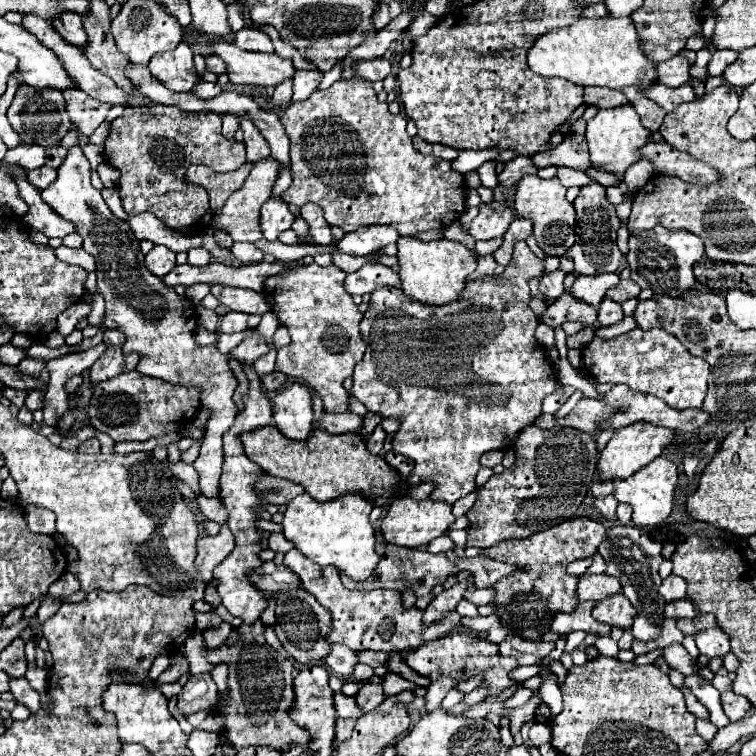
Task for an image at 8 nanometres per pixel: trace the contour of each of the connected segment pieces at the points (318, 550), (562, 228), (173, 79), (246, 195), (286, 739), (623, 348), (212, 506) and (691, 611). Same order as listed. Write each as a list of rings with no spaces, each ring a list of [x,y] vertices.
[[[346,493],[332,501],[316,501],[310,495],[296,495],[284,511],[284,537],[294,543],[308,559],[318,565],[334,565],[356,581],[364,581],[376,567],[378,555],[374,551],[374,525],[368,521],[372,501],[362,493]]]
[[[524,175],[516,185],[514,209],[520,217],[530,219],[534,223],[534,237],[538,241],[538,247],[546,255],[562,257],[574,245],[576,235],[572,227],[576,223],[576,211],[574,205],[566,199],[566,187],[560,183],[558,177],[542,179],[538,175]]]
[[[180,43],[172,53],[154,55],[148,63],[150,73],[172,91],[190,91],[198,83],[198,75],[192,61],[188,43]]]
[[[266,157],[266,159],[256,161],[256,163],[252,165],[252,171],[250,171],[248,179],[244,181],[244,185],[230,195],[230,199],[228,199],[226,205],[222,207],[222,213],[214,217],[212,227],[226,231],[226,233],[232,237],[232,241],[250,241],[250,243],[254,243],[254,241],[262,239],[260,229],[258,229],[260,207],[270,199],[272,187],[274,187],[276,177],[278,177],[278,171],[280,171],[280,165],[278,165],[278,161],[272,159],[272,157]]]
[[[262,621],[252,625],[242,623],[238,631],[240,641],[236,645],[220,645],[218,649],[208,651],[210,663],[228,663],[228,699],[218,701],[216,707],[216,713],[226,717],[226,741],[236,749],[246,745],[268,745],[278,751],[286,751],[292,743],[308,743],[308,731],[288,719],[288,707],[292,707],[292,661],[264,641]]]
[[[636,327],[630,333],[608,341],[594,337],[582,347],[582,363],[586,373],[600,383],[626,383],[634,391],[644,391],[664,399],[672,409],[678,411],[698,409],[706,397],[710,365],[702,357],[690,355],[674,335],[660,327],[650,331]]]
[[[198,495],[198,505],[200,505],[200,509],[202,509],[202,513],[204,513],[206,519],[212,519],[212,521],[216,521],[220,525],[226,525],[228,511],[226,511],[226,507],[222,505],[222,501],[218,497],[208,499],[204,495]]]
[[[678,599],[678,601],[672,601],[672,603],[666,603],[666,611],[664,611],[666,617],[688,617],[692,619],[696,615],[696,609],[694,605],[688,601],[688,599]]]

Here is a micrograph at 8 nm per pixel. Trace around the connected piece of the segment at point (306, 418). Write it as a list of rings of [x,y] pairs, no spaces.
[[[292,381],[282,387],[272,399],[274,423],[288,439],[306,439],[314,427],[310,389],[304,383]]]

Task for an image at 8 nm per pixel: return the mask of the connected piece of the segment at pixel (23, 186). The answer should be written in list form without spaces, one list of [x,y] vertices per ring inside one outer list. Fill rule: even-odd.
[[[12,167],[12,179],[18,187],[18,195],[28,203],[28,213],[24,215],[24,225],[30,231],[40,231],[46,237],[66,237],[68,233],[74,233],[72,223],[68,223],[66,219],[62,219],[60,215],[56,215],[42,199],[40,199],[40,191],[36,187],[32,187],[26,181],[26,171],[22,167]]]

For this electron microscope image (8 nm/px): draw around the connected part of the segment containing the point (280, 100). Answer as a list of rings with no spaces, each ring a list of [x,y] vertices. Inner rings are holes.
[[[286,79],[280,85],[276,85],[270,107],[288,107],[290,101],[292,101],[292,79]]]

